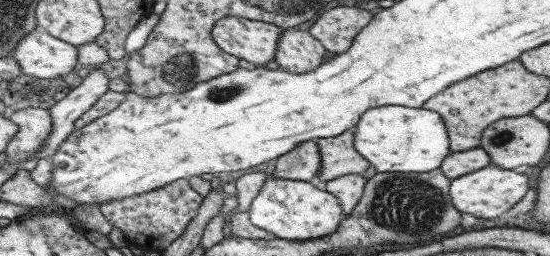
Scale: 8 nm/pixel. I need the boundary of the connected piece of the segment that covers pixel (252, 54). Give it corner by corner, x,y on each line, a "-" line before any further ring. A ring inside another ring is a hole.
225,16
215,22
211,39
217,48
237,59
256,65
266,64
275,57
281,28
272,23

